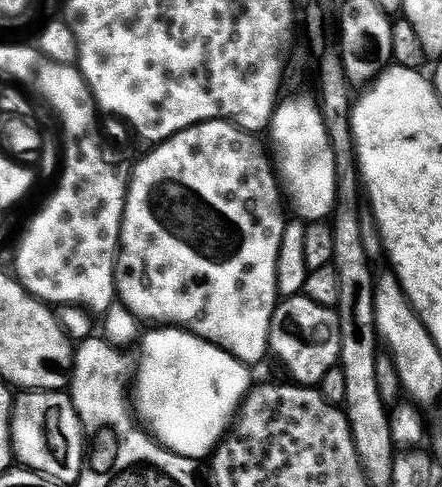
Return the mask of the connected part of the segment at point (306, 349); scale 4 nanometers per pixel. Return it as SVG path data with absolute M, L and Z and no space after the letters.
M291 295L282 298L278 302L273 320L271 321L271 333L269 334L270 352L289 370L288 378L294 384L302 387L317 387L327 377L332 367L340 364L340 317L332 307L324 307L315 301L311 301L306 295Z

